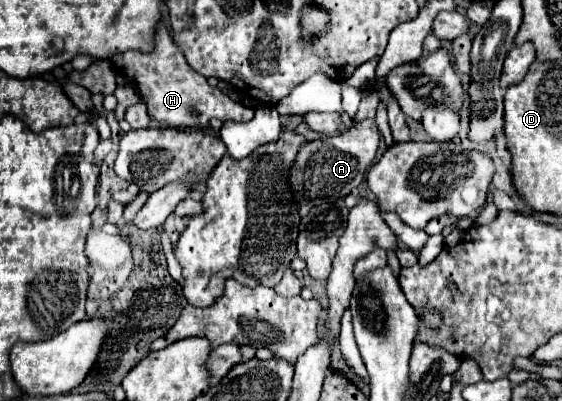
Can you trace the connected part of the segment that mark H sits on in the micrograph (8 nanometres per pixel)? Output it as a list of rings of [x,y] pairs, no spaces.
[[[165,23],[159,25],[155,35],[155,49],[153,53],[137,53],[127,51],[119,53],[111,59],[111,63],[125,71],[127,77],[137,85],[139,95],[143,103],[147,105],[149,117],[159,123],[169,123],[169,127],[175,129],[207,129],[207,121],[211,117],[217,117],[221,121],[251,121],[255,111],[253,107],[245,107],[239,101],[233,101],[225,93],[221,93],[217,87],[211,87],[203,75],[187,67],[187,61],[183,59],[183,53],[175,47],[169,29]]]

